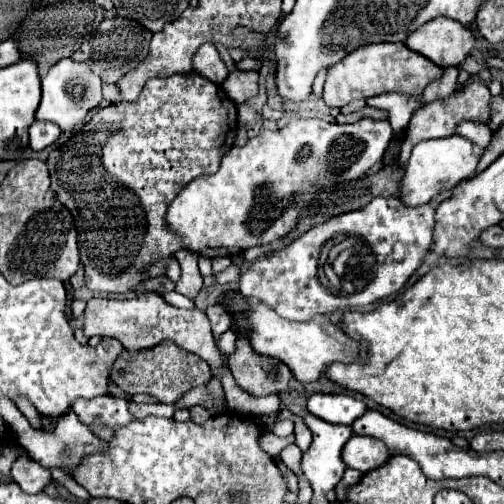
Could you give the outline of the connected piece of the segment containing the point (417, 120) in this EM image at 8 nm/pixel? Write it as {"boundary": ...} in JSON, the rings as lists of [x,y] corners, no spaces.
{"boundary":[[[470,83],[462,91],[450,95],[446,99],[436,99],[434,103],[420,107],[412,115],[412,119],[410,119],[408,127],[406,127],[406,137],[404,137],[404,143],[402,143],[402,149],[400,149],[400,161],[406,165],[412,147],[416,143],[420,143],[420,141],[454,135],[458,123],[462,123],[462,121],[476,121],[476,123],[486,125],[488,119],[490,119],[490,99],[492,99],[492,95],[490,95],[490,91],[488,91],[488,87],[484,83]]]}

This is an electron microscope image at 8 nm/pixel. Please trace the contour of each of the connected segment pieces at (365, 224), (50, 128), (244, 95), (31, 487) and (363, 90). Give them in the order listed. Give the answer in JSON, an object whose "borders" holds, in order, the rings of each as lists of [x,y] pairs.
{"borders":[[[[374,197],[364,209],[336,215],[336,219],[328,219],[326,223],[312,227],[274,255],[256,259],[244,271],[244,283],[240,275],[240,291],[244,297],[254,297],[270,305],[280,317],[290,321],[308,321],[314,315],[330,315],[338,309],[346,311],[350,307],[370,305],[404,287],[430,251],[432,231],[434,207],[430,203],[420,207],[404,207],[398,197]]],[[[34,121],[28,129],[30,133],[30,147],[34,151],[42,151],[44,147],[52,145],[58,135],[60,135],[60,127],[52,121]]],[[[258,69],[252,71],[232,71],[224,81],[222,89],[236,103],[246,103],[258,93]]],[[[20,457],[12,465],[12,479],[26,493],[40,493],[50,483],[50,473],[30,457]]],[[[378,43],[352,51],[340,63],[328,69],[324,83],[324,101],[328,107],[344,107],[354,99],[368,99],[382,93],[404,93],[420,97],[428,83],[440,79],[442,67],[434,65],[424,55],[410,51],[404,43]]]]}

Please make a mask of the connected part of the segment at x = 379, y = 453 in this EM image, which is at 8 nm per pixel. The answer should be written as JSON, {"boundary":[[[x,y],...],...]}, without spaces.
{"boundary":[[[352,435],[348,439],[348,443],[342,449],[342,461],[360,471],[360,473],[368,473],[372,469],[376,469],[378,465],[388,461],[388,453],[384,443],[372,439],[372,437],[364,437],[364,435]]]}

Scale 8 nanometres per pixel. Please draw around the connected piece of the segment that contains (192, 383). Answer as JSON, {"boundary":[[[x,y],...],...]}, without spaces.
{"boundary":[[[164,341],[154,349],[140,353],[130,353],[128,349],[124,349],[120,359],[112,367],[112,383],[116,383],[122,391],[126,391],[128,395],[146,393],[156,397],[160,403],[176,403],[184,393],[188,393],[198,385],[208,383],[210,379],[212,373],[208,363],[198,355],[184,351],[172,341]]]}

